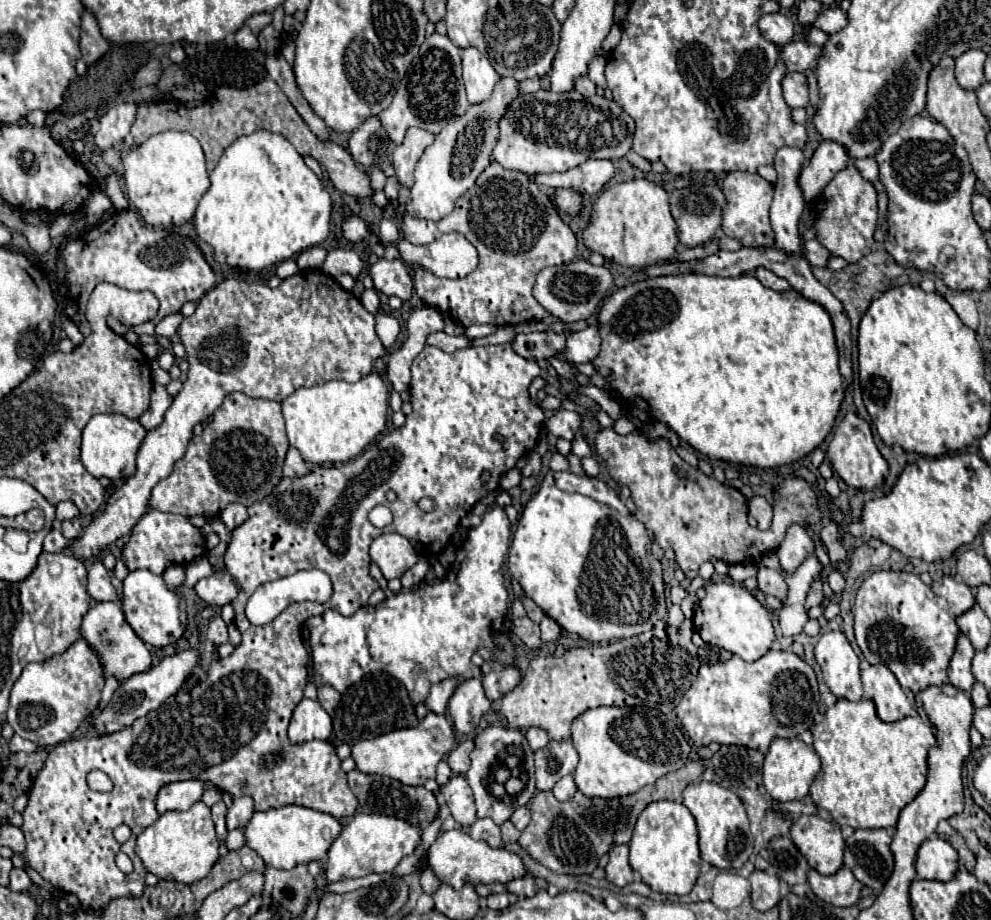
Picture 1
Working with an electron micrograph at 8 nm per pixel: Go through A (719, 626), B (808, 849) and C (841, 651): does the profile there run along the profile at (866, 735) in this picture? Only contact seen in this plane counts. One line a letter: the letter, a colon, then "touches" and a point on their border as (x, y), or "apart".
A: apart
B: touches (828, 816)
C: touches (850, 700)

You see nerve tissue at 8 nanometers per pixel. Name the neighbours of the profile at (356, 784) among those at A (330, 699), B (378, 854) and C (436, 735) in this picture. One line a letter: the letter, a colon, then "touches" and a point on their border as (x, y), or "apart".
A: apart
B: touches (391, 816)
C: touches (389, 777)

